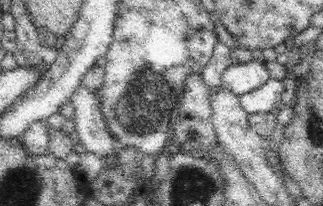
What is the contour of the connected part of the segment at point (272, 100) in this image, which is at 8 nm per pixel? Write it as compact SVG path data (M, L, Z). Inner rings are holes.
M269 78L253 91L238 96L241 108L248 114L276 111L275 105L283 93L281 80Z

